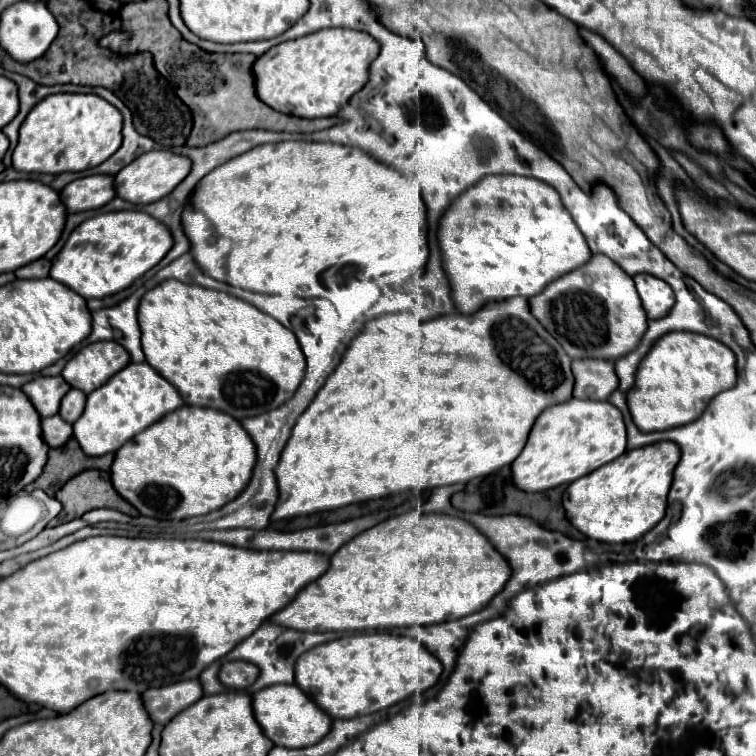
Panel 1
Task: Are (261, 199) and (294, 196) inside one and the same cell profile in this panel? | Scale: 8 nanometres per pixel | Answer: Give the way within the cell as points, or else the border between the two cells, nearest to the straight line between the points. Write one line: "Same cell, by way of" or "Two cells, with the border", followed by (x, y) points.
Same cell, by way of (277, 201)

